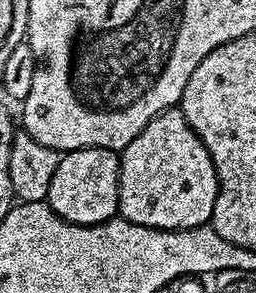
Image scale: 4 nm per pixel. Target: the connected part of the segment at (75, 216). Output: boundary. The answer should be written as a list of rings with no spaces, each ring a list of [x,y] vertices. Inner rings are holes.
[[[103,147],[67,151],[56,165],[46,202],[64,221],[76,225],[96,225],[118,215],[119,156]]]

